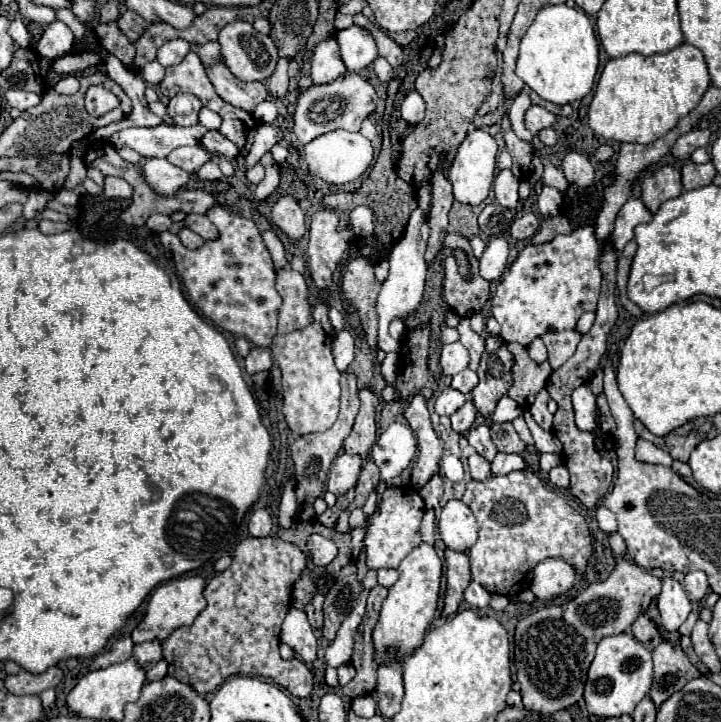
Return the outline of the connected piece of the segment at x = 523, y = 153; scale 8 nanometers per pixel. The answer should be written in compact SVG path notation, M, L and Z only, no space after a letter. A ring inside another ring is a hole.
M509 128L507 132L503 132L503 138L507 142L507 150L509 154L513 156L513 168L511 172L519 178L519 180L527 180L529 176L529 164L531 164L531 158L533 158L533 148L527 146L527 142L519 140L513 130Z

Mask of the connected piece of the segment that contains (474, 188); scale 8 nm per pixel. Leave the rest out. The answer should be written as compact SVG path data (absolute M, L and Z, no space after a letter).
M477 128L465 136L465 140L459 144L453 164L449 168L449 182L453 184L455 200L475 206L487 198L493 178L495 178L495 156L497 156L497 142L489 132Z

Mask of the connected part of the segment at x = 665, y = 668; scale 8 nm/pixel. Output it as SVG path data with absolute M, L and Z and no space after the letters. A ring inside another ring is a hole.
M661 642L653 650L655 680L649 690L655 706L661 706L671 694L679 692L689 680L699 678L699 670L689 662L685 652L671 642Z

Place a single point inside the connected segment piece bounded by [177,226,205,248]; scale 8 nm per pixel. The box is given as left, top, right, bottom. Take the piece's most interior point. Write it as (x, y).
(190, 239)

